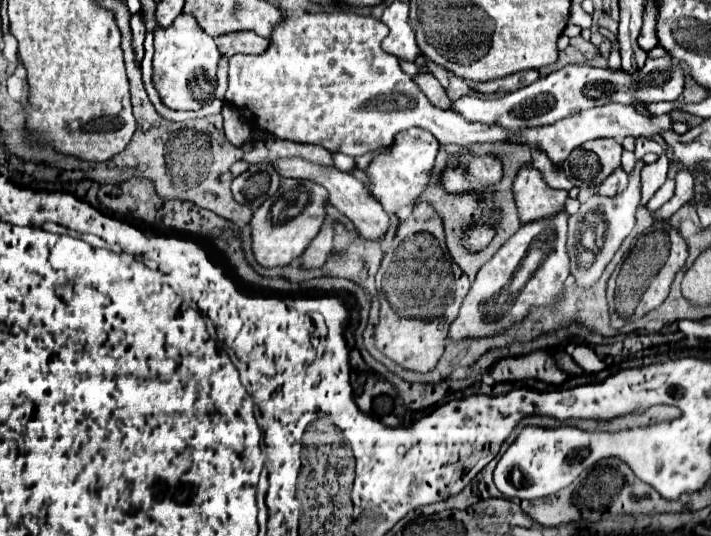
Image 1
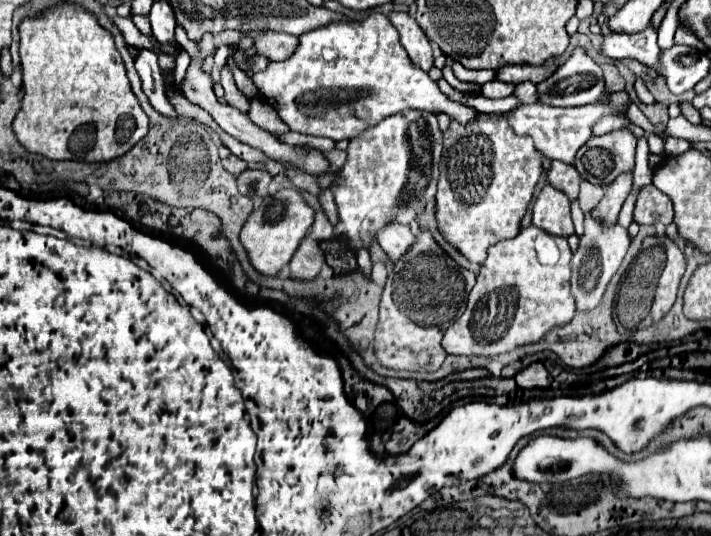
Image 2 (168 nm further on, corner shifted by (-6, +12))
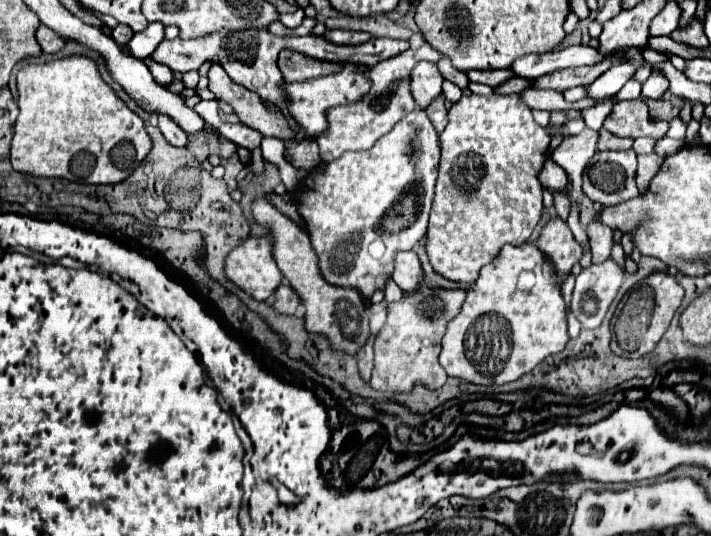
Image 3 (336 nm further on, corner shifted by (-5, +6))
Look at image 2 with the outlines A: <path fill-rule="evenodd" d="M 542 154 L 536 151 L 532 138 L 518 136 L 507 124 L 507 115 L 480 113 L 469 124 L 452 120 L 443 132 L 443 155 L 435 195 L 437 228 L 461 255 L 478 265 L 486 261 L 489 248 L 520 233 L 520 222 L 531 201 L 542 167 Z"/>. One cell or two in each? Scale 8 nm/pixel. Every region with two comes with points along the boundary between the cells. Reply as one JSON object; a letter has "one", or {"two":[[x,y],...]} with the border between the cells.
{"A":"one"}

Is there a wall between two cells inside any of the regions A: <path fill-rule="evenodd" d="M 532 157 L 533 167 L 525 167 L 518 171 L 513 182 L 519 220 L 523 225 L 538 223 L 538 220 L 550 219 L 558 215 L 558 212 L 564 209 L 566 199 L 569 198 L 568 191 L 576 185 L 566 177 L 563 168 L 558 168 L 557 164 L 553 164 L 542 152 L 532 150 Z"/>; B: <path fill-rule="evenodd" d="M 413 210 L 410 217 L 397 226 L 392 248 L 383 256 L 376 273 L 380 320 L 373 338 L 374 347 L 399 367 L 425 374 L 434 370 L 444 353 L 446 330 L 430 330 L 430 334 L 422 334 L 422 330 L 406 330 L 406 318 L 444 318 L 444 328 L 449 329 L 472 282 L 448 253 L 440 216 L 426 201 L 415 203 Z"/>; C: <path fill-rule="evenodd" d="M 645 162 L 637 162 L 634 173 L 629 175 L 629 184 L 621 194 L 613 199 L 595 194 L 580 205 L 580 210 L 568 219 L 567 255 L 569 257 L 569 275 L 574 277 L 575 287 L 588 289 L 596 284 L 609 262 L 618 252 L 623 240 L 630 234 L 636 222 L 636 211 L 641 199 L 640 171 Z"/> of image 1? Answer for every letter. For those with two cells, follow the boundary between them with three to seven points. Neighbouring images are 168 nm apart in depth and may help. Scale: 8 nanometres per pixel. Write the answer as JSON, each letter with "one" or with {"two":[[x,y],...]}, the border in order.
{"A":{"two":[[532,167],[539,172],[541,178],[550,187],[567,191]]},"B":"one","C":"one"}

